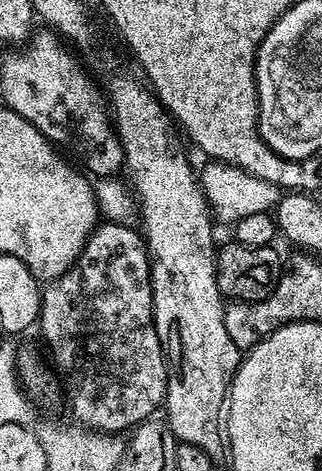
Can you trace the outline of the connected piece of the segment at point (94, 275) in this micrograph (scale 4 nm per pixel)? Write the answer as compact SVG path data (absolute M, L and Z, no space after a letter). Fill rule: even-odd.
M98 224L77 261L62 277L56 277L41 290L39 330L53 356L51 365L59 378L63 397L65 393L69 400L72 420L98 433L121 435L150 420L156 414L153 412L162 408L169 382L165 350L153 322L149 251L142 234L134 229L129 225Z

